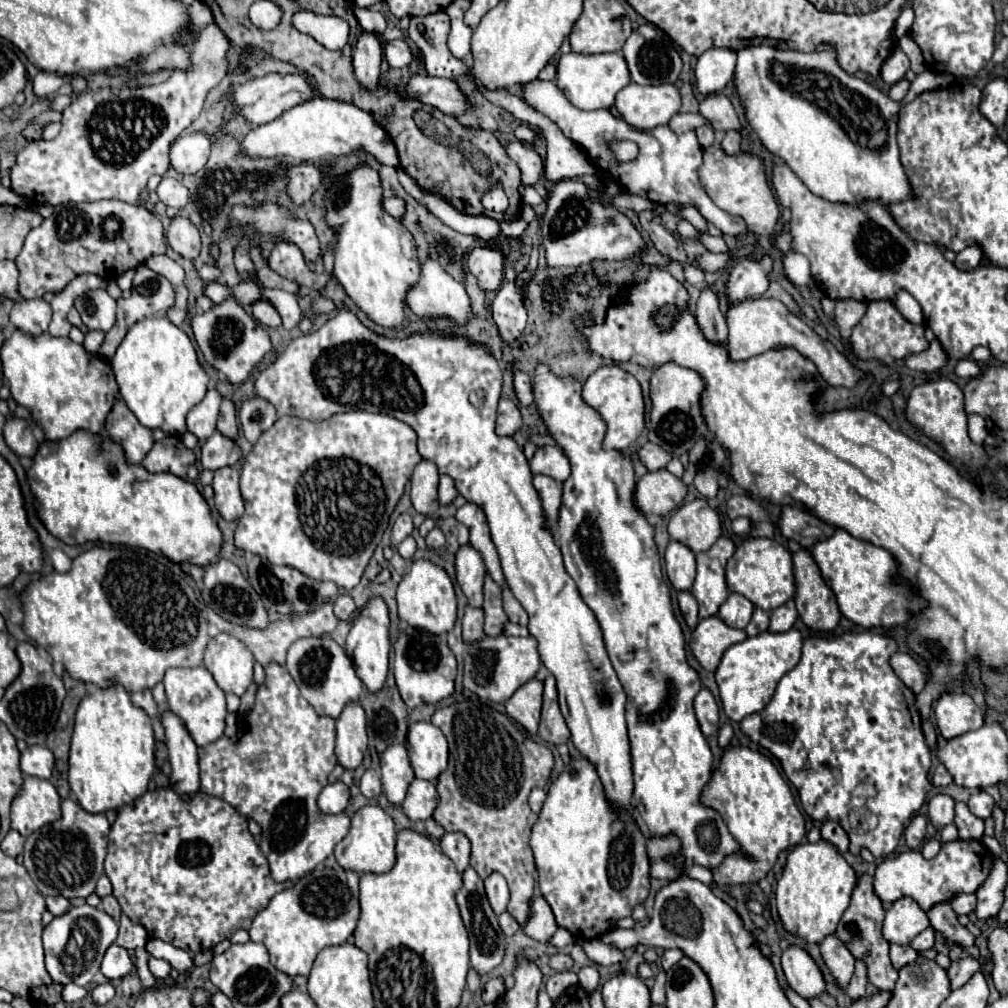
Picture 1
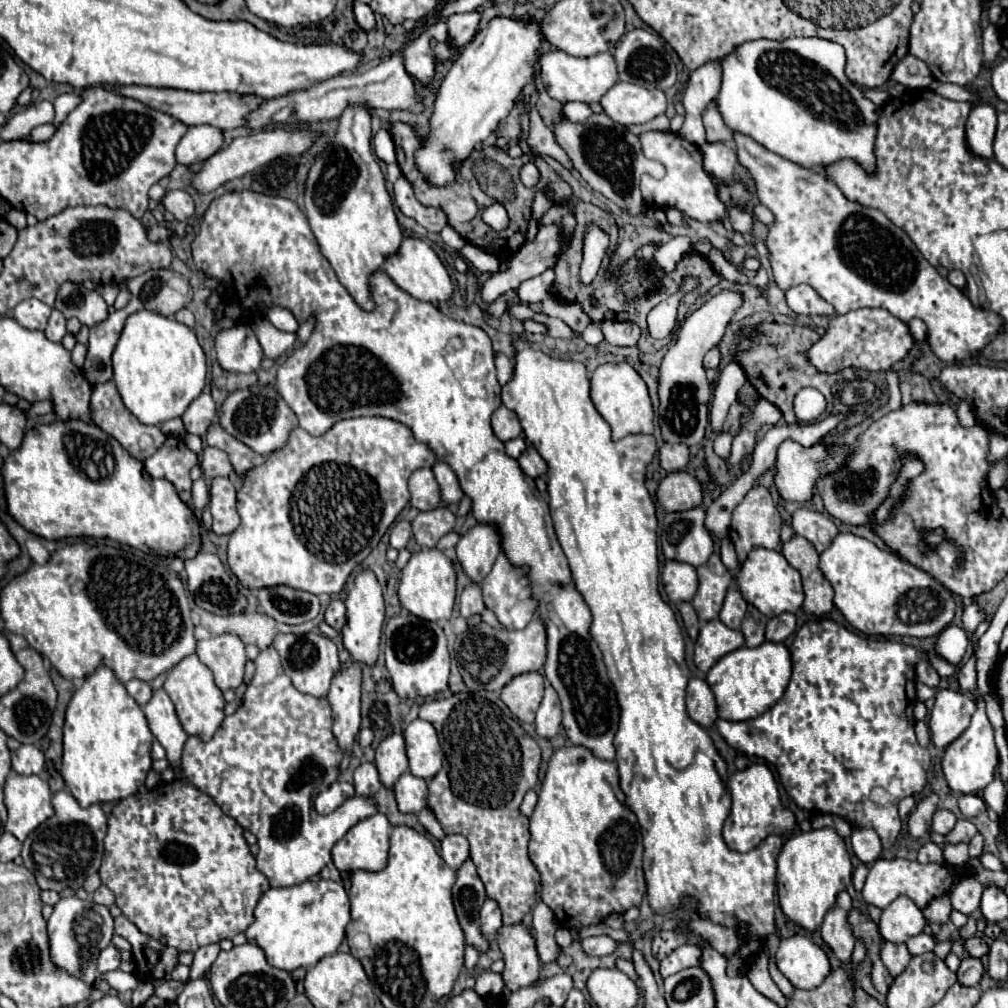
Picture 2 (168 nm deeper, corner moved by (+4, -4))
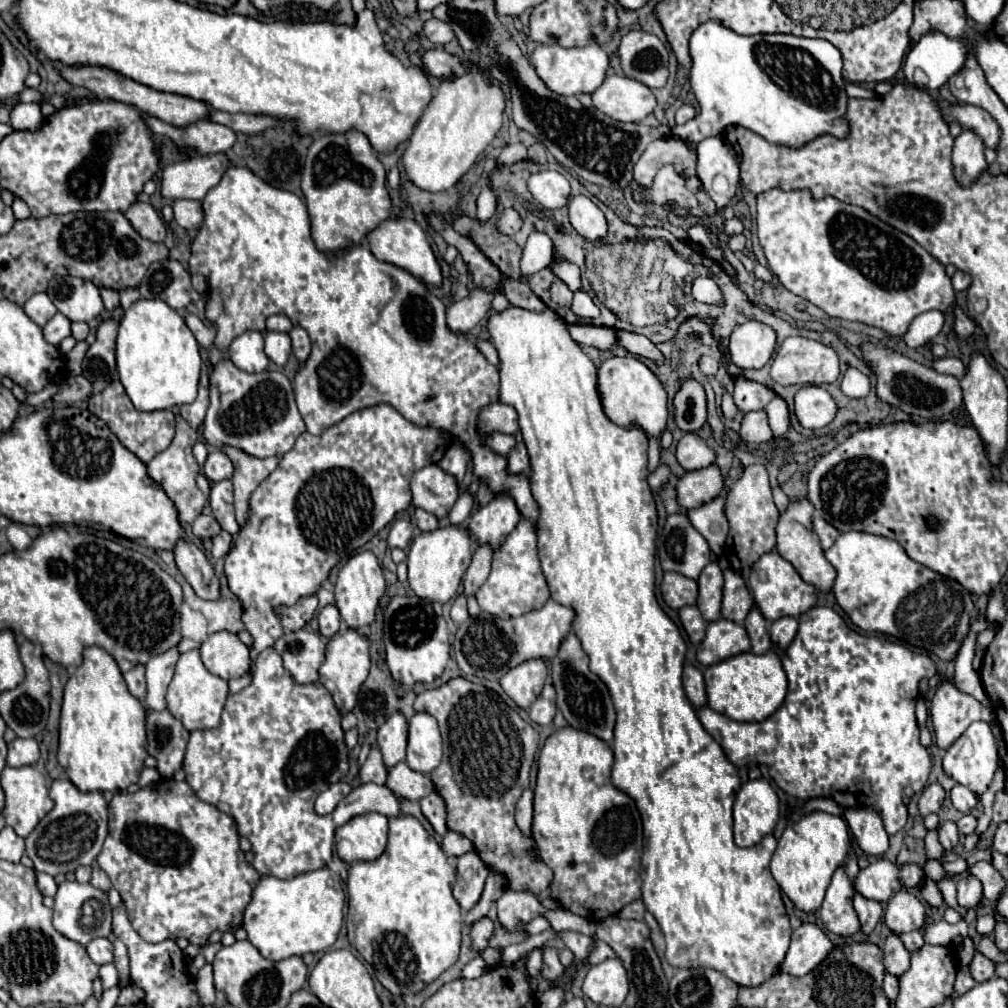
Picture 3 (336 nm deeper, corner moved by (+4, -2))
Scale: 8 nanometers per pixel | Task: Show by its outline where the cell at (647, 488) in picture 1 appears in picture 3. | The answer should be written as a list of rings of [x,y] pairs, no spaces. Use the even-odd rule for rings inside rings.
[[[717,465],[689,471],[683,477],[679,477],[675,485],[677,503],[683,509],[697,509],[715,499],[721,493],[721,487],[723,487],[723,477]]]

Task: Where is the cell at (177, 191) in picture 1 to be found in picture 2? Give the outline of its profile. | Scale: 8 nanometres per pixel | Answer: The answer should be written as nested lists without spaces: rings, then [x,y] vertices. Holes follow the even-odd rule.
[[[171,191],[163,197],[163,207],[175,215],[177,221],[187,221],[195,213],[195,205],[189,193],[185,191]]]

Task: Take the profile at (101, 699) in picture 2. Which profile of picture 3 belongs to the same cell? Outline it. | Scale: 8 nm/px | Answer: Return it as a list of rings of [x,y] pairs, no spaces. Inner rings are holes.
[[[99,647],[85,649],[81,667],[65,685],[59,723],[59,765],[83,793],[117,793],[139,781],[145,757],[145,707],[127,691],[125,679],[109,653]]]

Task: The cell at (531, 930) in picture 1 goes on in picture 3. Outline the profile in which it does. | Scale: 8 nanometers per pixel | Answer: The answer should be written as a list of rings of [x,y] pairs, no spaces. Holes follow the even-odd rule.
[[[543,947],[543,971],[541,971],[541,975],[545,979],[555,979],[555,977],[559,977],[563,973],[563,969],[565,967],[561,965],[561,961],[557,957],[557,949]]]

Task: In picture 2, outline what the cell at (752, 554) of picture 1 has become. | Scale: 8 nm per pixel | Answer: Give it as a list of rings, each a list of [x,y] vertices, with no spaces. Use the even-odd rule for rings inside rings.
[[[763,547],[753,549],[737,573],[737,587],[741,589],[743,597],[749,603],[753,603],[767,617],[781,615],[783,611],[797,613],[803,605],[801,575],[797,569],[793,569],[787,563],[787,559],[779,551],[771,551],[771,549],[763,549]]]

